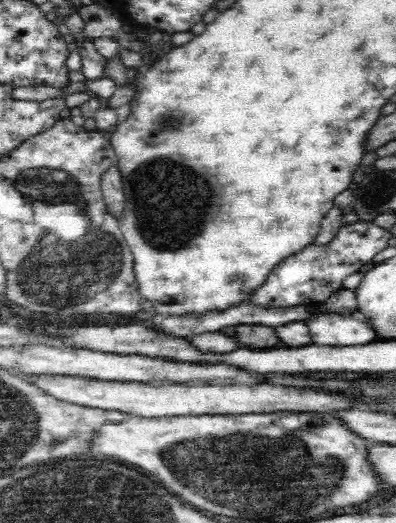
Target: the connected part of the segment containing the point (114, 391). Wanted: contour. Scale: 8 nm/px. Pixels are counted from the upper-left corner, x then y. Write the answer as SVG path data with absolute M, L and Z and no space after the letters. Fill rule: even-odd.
M31 376L29 381L43 387L45 391L55 395L58 399L69 400L89 408L105 408L117 410L123 414L135 414L143 418L163 418L163 416L202 416L229 415L229 414L257 414L273 413L275 410L317 410L327 412L345 408L345 400L339 396L317 394L317 392L301 392L283 386L193 386L193 382L186 383L140 383L103 381L93 378L71 378L71 376ZM263 410L263 412L261 412Z

